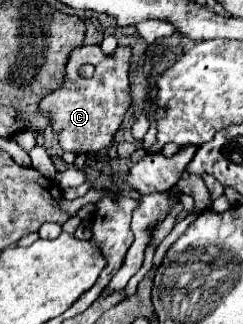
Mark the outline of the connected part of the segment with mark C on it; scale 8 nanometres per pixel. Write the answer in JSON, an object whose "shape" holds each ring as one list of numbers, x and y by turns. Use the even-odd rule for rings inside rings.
{"shape":[[78,46,70,52,62,86,48,92,40,100,40,114,50,118,52,130,62,150,90,154,108,148,112,144,112,138,118,126,122,124,128,106,132,104,128,82,130,62,132,62,130,46,118,46,112,54,104,54,100,46],[82,64,96,66,92,78,86,80,78,74,78,68]]}

